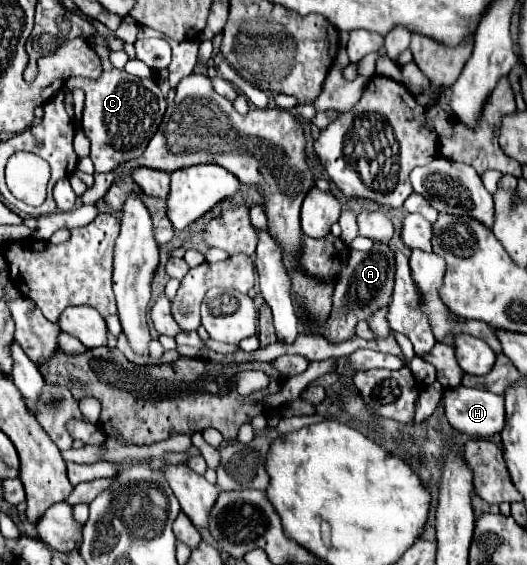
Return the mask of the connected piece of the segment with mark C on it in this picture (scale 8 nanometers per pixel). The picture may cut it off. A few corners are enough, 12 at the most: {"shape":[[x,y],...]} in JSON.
{"shape":[[109,63],[85,91],[83,129],[95,173],[143,155],[165,101],[153,79]]}

